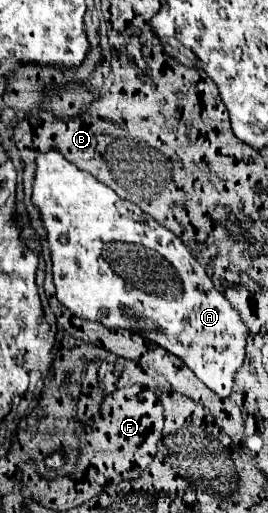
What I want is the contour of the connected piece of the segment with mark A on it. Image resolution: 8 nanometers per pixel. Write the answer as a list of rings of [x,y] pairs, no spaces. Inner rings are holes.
[[[57,150],[39,154],[35,164],[31,202],[37,206],[47,230],[57,300],[83,320],[105,322],[111,330],[125,328],[159,344],[181,358],[191,372],[221,398],[229,396],[233,374],[245,358],[247,328],[225,296],[215,290],[205,268],[191,256],[187,246],[133,202],[121,200],[111,188],[97,182],[89,172],[79,170]]]

